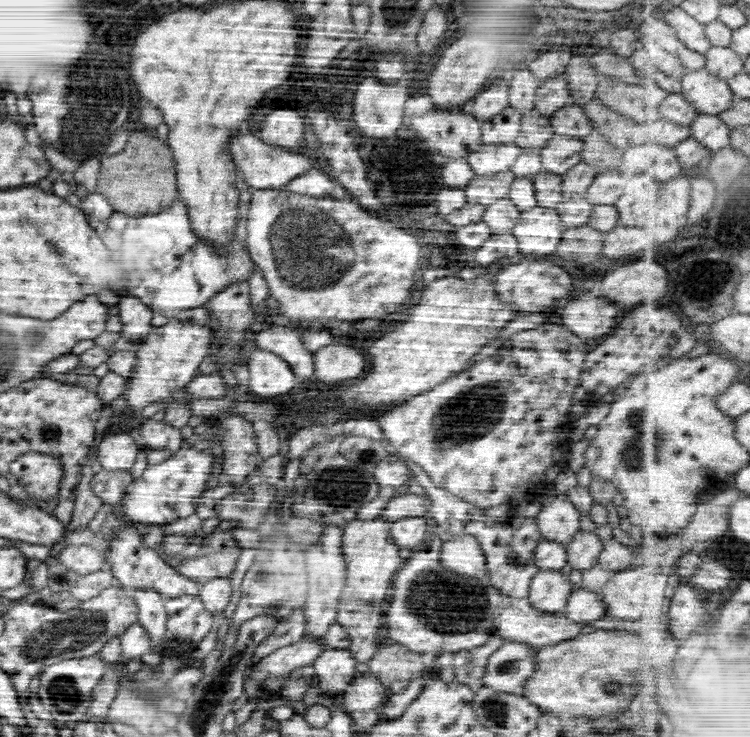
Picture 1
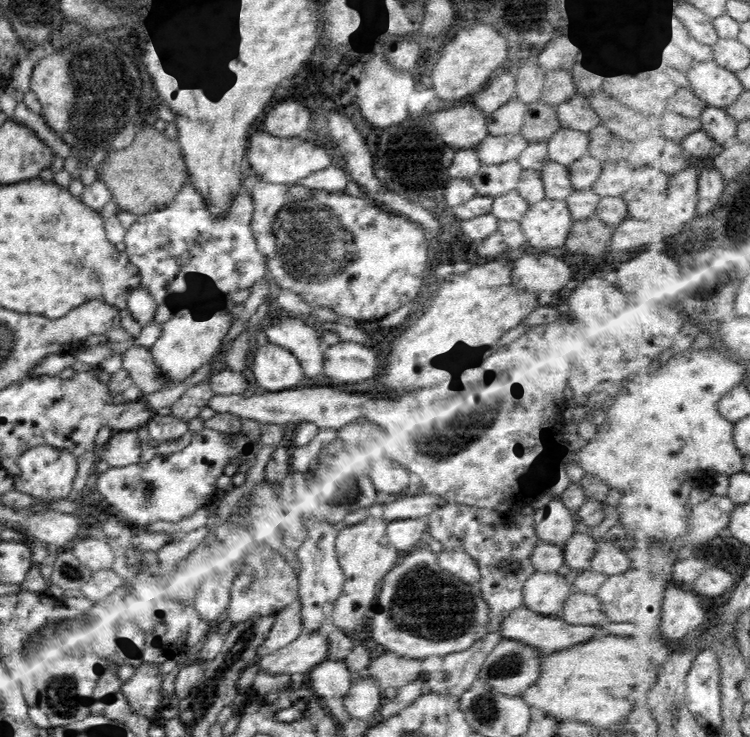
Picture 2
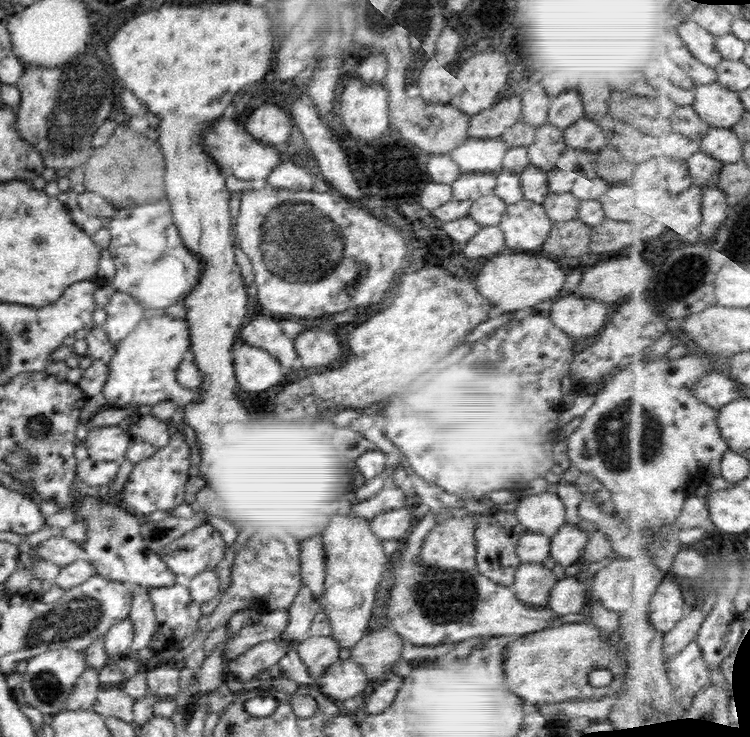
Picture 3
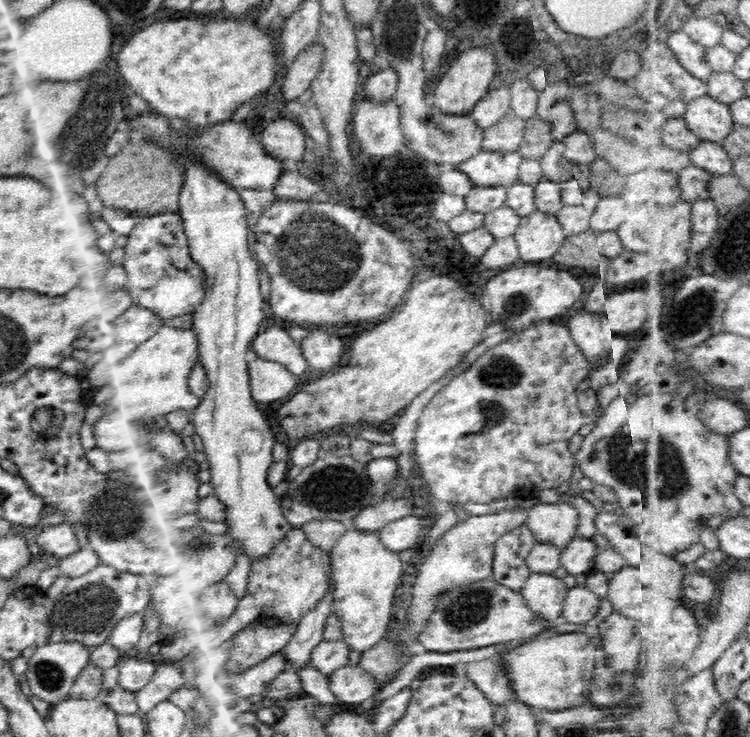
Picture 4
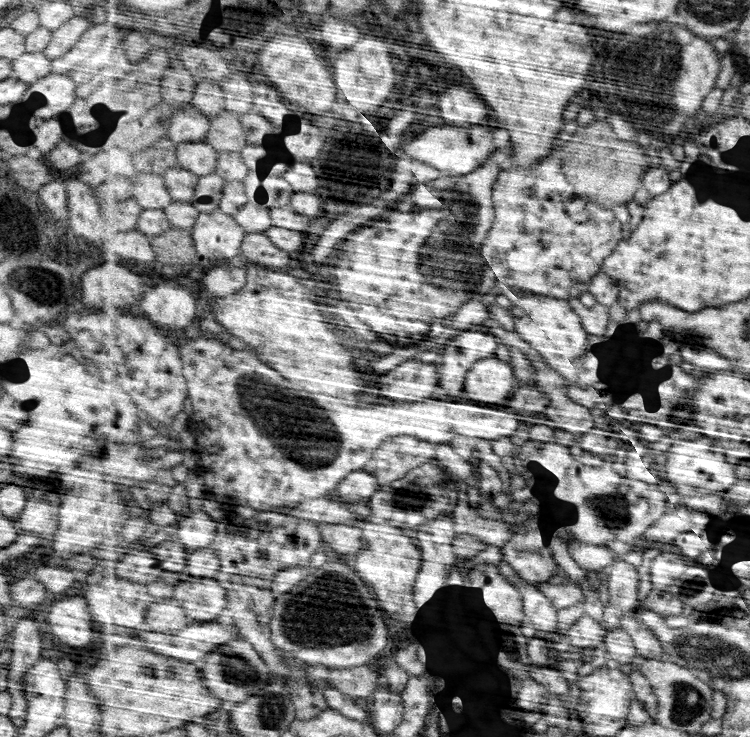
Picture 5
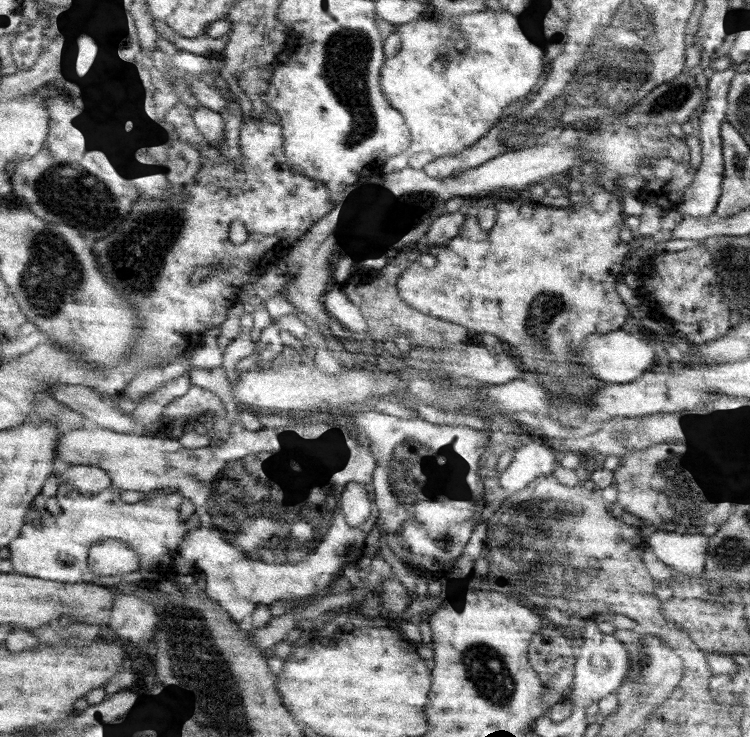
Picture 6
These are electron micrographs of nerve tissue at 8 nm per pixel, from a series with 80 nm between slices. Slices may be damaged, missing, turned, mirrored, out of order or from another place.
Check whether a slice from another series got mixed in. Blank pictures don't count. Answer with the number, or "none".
6

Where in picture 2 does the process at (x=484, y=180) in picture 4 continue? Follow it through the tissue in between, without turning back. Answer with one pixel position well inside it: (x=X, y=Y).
(x=494, y=150)

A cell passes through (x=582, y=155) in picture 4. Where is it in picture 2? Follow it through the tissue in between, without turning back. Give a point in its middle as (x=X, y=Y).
(x=575, y=114)

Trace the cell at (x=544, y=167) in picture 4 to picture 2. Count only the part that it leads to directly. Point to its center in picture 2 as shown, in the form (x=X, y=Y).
(x=564, y=146)

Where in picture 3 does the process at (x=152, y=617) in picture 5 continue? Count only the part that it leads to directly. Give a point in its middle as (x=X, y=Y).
(x=568, y=596)

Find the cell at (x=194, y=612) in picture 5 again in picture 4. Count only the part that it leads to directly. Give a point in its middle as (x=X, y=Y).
(x=542, y=594)

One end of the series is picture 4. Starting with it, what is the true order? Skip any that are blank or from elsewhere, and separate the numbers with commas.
4, 3, 1, 2, 5

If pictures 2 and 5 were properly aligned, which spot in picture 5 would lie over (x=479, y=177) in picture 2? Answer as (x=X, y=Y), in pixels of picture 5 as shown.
(x=286, y=193)

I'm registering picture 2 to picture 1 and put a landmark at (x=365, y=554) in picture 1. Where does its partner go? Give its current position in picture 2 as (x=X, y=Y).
(x=358, y=558)

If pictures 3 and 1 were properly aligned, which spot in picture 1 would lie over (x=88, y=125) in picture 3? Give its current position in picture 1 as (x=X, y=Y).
(x=101, y=134)

